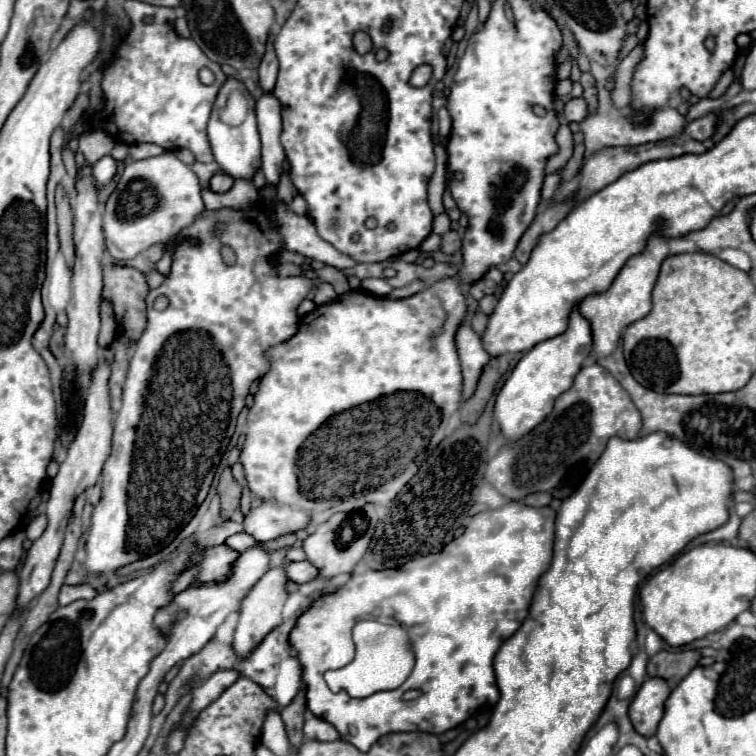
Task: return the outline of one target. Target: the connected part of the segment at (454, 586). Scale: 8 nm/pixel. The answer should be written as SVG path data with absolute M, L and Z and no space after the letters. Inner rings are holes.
M510 502L510 504L506 504L506 506L498 508L498 510L480 512L480 514L476 514L476 516L472 516L472 520L470 520L470 524L466 526L464 534L458 536L458 538L454 538L454 540L452 540L450 544L446 544L440 552L436 552L436 554L426 554L426 556L418 556L418 558L406 562L404 566L394 568L394 570L366 570L366 572L362 572L362 574L352 574L350 580L348 580L340 590L336 590L336 592L332 592L332 594L324 594L324 596L320 596L318 600L314 600L314 602L302 612L302 616L298 618L296 626L294 626L292 632L290 632L290 646L292 646L292 650L296 652L296 658L298 658L300 666L302 666L302 684L304 684L304 688L306 688L306 708L308 708L308 712L312 712L316 718L322 718L322 720L330 722L330 724L338 730L340 740L354 744L360 752L366 752L366 750L370 750L370 746L372 746L378 738L382 738L382 736L386 736L386 734L394 734L394 732L414 732L414 730L430 732L430 734L442 734L442 732L452 730L452 728L456 728L458 724L462 724L462 722L466 721L468 716L470 716L474 710L478 710L480 706L494 706L494 704L498 702L498 686L496 686L496 678L494 678L492 660L494 660L494 654L498 652L498 648L502 646L502 642L506 642L506 640L522 626L522 622L526 620L528 610L530 610L530 604L532 604L532 598L534 598L534 592L536 592L536 588L538 588L538 582L540 582L542 574L550 568L552 544L554 544L554 518L556 518L556 514L554 514L554 510L548 508L548 506L546 506L546 508L530 508L530 506L524 506L524 504L520 504L520 502ZM360 620L378 620L378 622L384 622L384 624L402 626L402 628L408 632L408 636L410 636L412 652L414 652L414 658L416 658L414 668L412 668L412 674L408 676L408 680L406 680L400 688L396 688L396 690L386 690L386 692L376 692L374 696L362 698L362 700L350 698L346 692L334 694L334 692L326 686L326 682L324 682L324 672L326 672L326 670L330 670L330 668L342 668L342 666L346 666L346 664L352 660L352 656L354 656L354 646L352 646L350 632L352 632L352 624L356 624L356 622L360 622ZM406 690L420 690L422 696L418 696L416 700L404 702L400 696L402 696Z

